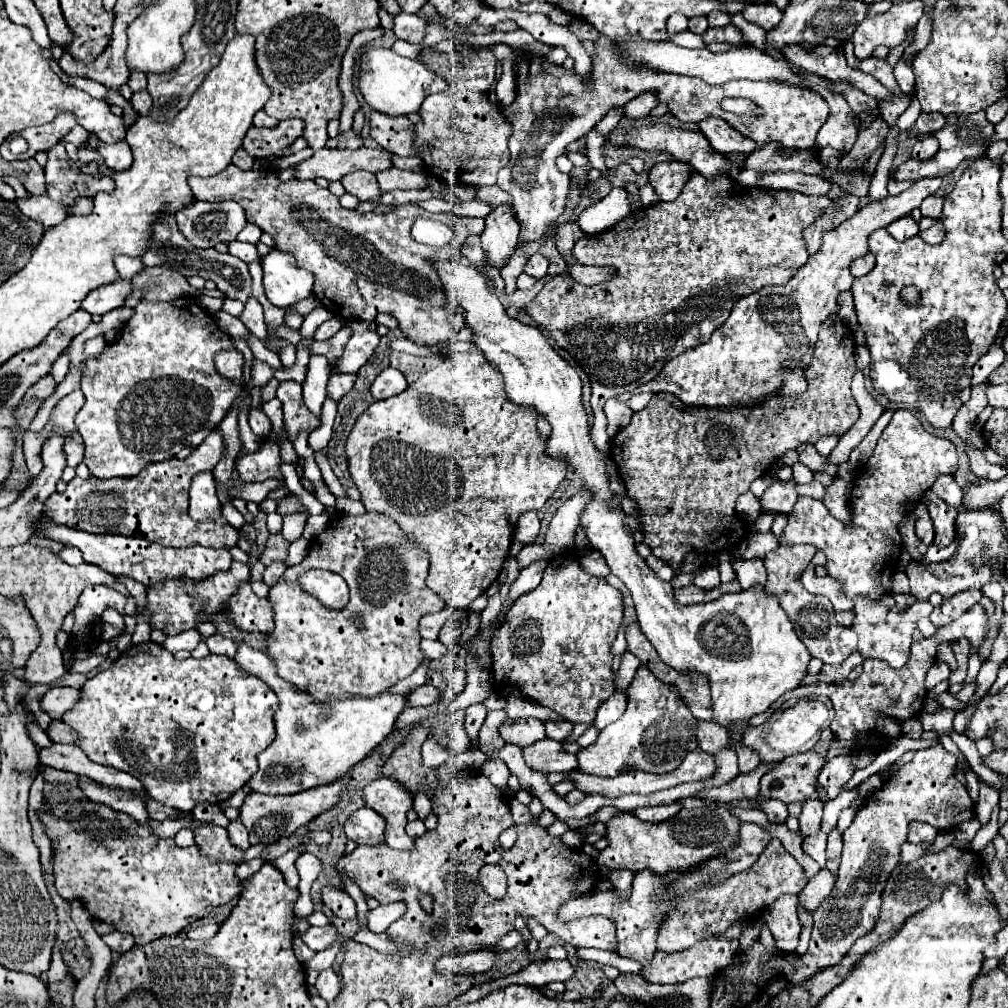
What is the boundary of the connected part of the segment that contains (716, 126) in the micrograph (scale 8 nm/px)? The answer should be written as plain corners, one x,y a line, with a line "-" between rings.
709,118
709,120
701,120
697,124
697,128
703,132
703,136
709,140
709,144
713,146
713,150
717,152
743,152
743,154
751,154
755,150
755,142
741,136
737,130
733,130
725,120
721,118

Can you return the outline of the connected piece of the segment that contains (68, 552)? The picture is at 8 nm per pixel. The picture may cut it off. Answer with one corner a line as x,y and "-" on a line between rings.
65,546
65,550
61,550
59,556
61,556
67,564
81,564
81,562
83,562
81,552
77,552
77,548
73,548
73,546

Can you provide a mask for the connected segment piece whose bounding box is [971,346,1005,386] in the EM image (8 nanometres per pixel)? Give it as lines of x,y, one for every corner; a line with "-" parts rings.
991,346
991,350
989,350
985,356
981,356
981,358
977,360
977,364
973,366
971,386
979,384
979,382
987,382
987,376
1003,362
1003,358
1005,358
1003,350
1001,350
999,346

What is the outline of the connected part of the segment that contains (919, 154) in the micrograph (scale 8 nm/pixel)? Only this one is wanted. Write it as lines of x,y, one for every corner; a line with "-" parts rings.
925,136
925,138
921,138
921,140
917,140
917,144
913,146
913,158
915,160
927,160
927,158
931,158
935,152
939,150
939,142
937,142
937,138
935,136

